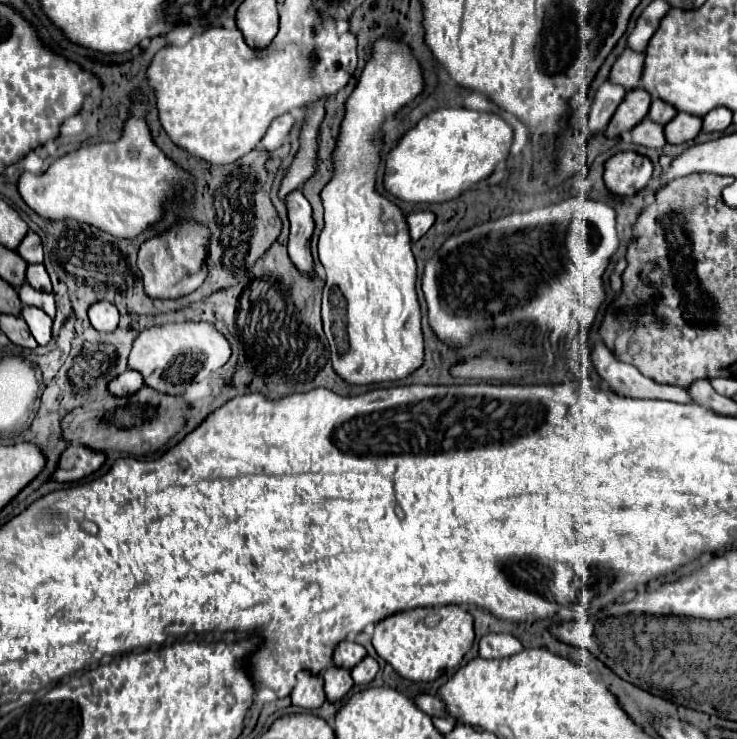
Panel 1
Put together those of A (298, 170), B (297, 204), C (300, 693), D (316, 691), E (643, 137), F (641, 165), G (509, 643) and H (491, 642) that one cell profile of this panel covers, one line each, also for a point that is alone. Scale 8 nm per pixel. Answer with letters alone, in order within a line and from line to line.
A
B
C D
E
F
G H

